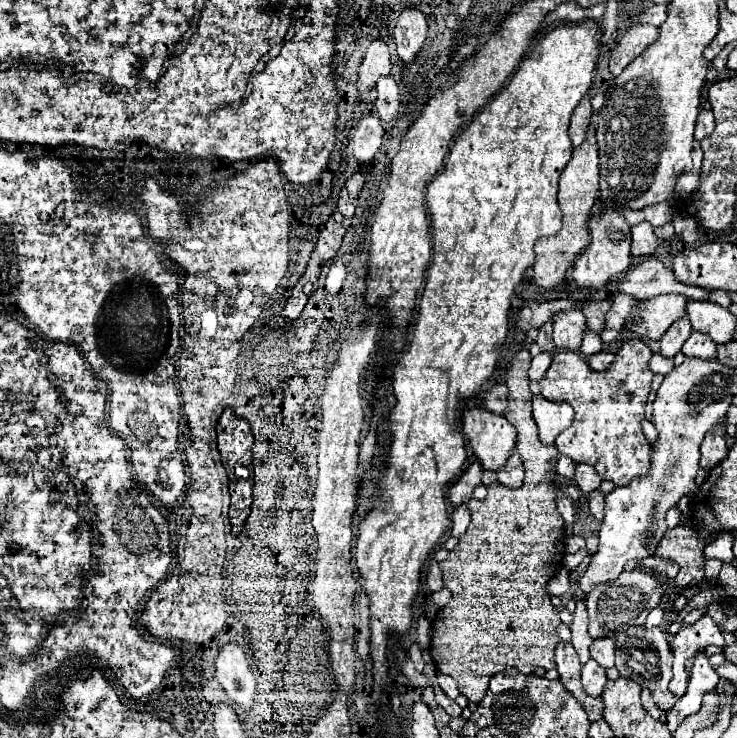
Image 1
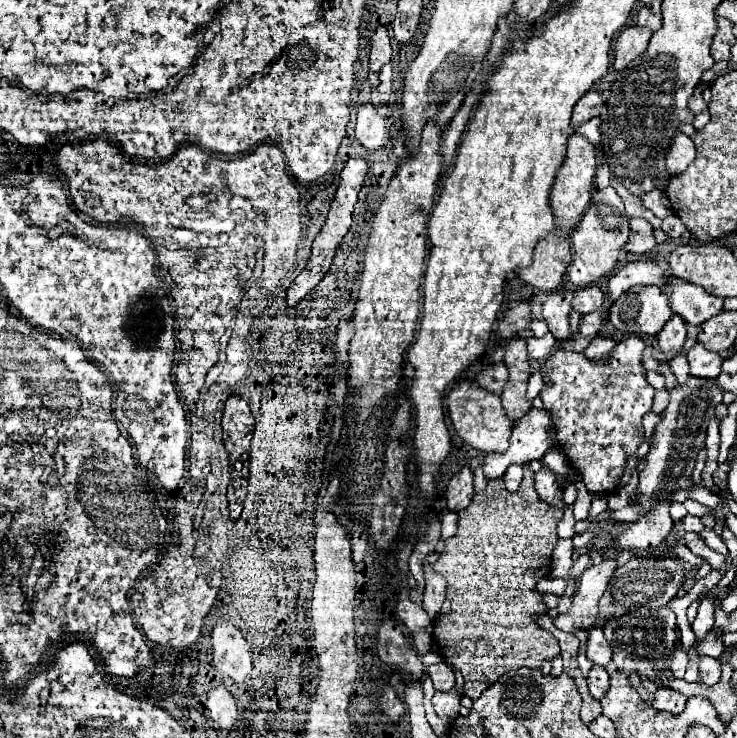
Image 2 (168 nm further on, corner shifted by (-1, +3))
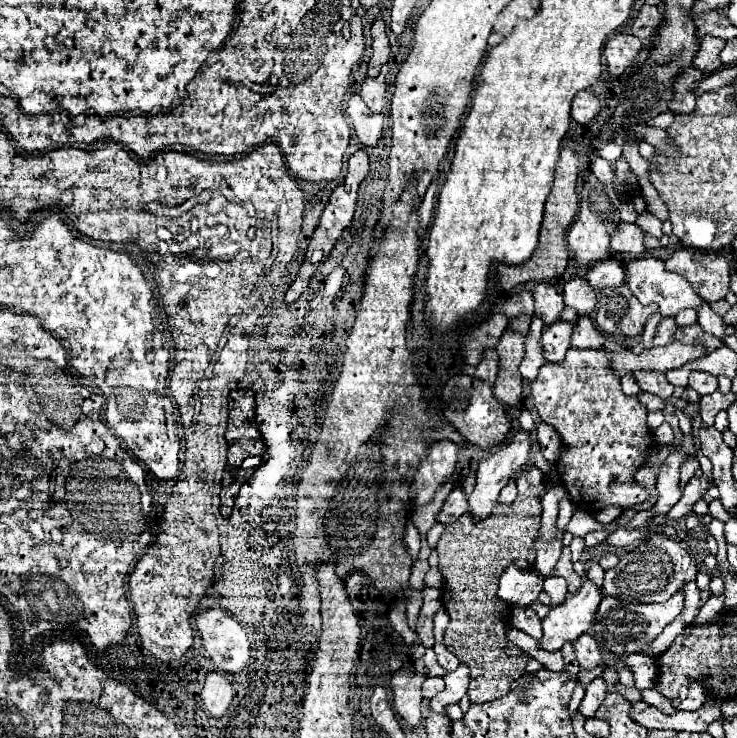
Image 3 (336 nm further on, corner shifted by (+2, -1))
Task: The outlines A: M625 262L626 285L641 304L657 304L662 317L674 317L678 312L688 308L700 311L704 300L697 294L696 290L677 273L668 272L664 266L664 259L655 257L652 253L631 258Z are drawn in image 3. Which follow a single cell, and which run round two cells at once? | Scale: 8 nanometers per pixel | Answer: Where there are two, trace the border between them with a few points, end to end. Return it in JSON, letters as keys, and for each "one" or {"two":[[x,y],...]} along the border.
{"A":"one"}

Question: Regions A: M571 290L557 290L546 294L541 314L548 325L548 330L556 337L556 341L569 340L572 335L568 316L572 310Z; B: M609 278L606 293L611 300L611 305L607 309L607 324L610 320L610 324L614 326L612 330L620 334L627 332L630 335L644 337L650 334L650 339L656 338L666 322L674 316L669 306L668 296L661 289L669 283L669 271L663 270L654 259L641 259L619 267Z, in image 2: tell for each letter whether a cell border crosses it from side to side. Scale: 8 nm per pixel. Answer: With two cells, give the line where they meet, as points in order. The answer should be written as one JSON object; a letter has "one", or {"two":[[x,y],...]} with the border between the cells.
{"A":"one","B":{"two":[[660,287],[655,284],[633,286],[611,301]]}}

